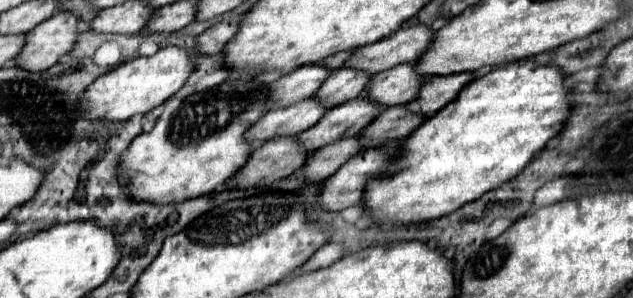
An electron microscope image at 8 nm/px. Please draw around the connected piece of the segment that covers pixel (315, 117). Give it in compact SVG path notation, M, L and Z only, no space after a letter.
M308 97L290 107L272 109L256 125L252 125L246 135L252 143L270 141L280 135L296 135L314 127L326 113L328 107L318 97Z

